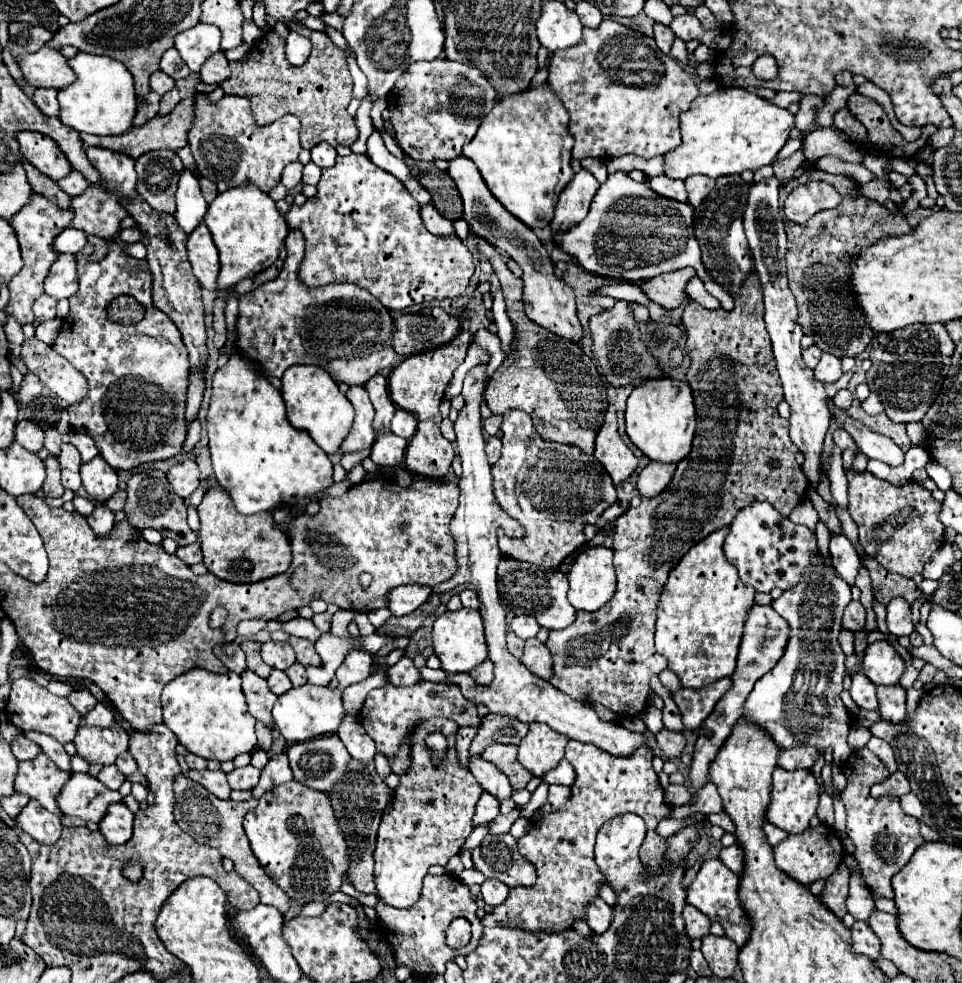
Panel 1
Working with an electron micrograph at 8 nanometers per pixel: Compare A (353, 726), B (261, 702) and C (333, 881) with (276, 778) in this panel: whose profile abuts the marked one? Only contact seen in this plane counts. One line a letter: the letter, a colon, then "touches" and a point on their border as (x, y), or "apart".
A: apart
B: apart
C: touches (273, 788)

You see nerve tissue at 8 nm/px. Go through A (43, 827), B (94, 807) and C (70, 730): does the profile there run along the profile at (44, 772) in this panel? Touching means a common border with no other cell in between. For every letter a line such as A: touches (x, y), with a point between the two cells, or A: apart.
A: touches (45, 808)
B: touches (59, 792)
C: apart

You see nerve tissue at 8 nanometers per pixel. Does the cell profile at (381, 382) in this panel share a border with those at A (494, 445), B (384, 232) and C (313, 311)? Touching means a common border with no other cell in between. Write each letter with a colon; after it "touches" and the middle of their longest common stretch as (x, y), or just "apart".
A: apart
B: apart
C: touches (371, 377)

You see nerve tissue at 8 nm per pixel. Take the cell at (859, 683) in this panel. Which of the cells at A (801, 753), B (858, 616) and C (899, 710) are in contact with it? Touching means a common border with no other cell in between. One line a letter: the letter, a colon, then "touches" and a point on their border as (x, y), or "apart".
A: apart
B: apart
C: touches (877, 699)

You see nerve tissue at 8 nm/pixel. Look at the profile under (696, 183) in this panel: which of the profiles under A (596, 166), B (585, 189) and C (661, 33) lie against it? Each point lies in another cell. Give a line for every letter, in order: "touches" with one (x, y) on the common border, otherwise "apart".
A: apart
B: apart
C: apart

